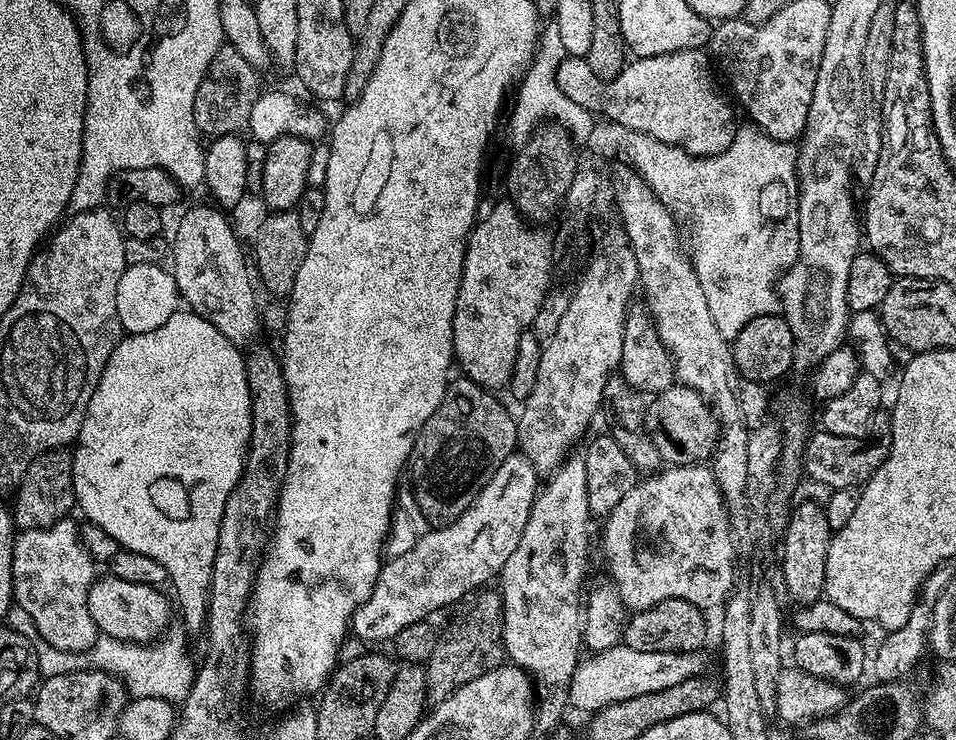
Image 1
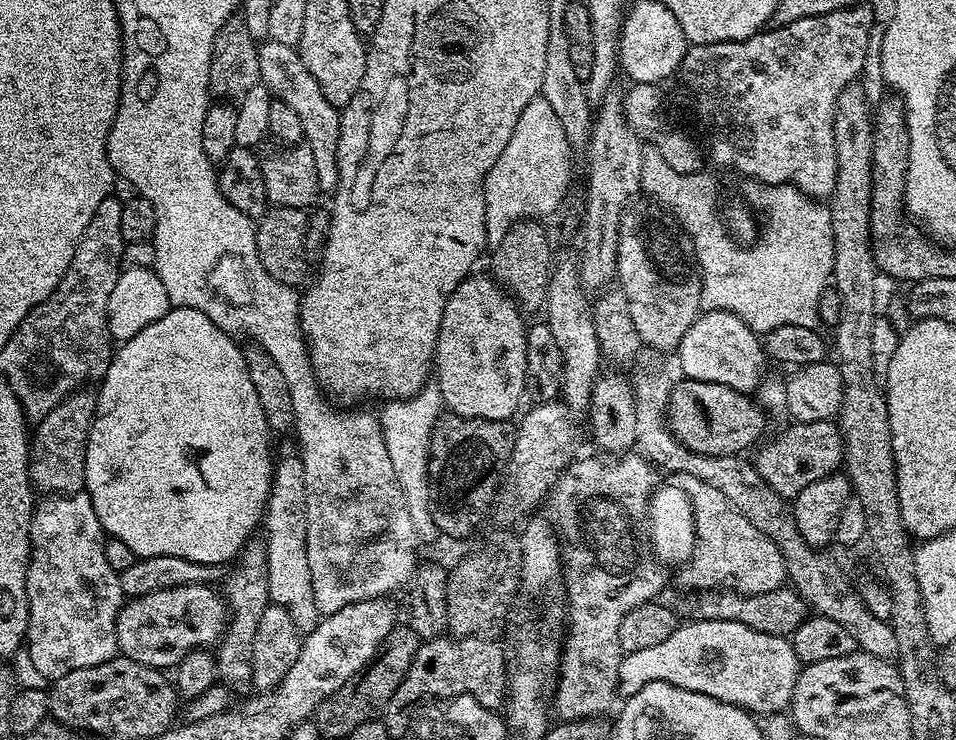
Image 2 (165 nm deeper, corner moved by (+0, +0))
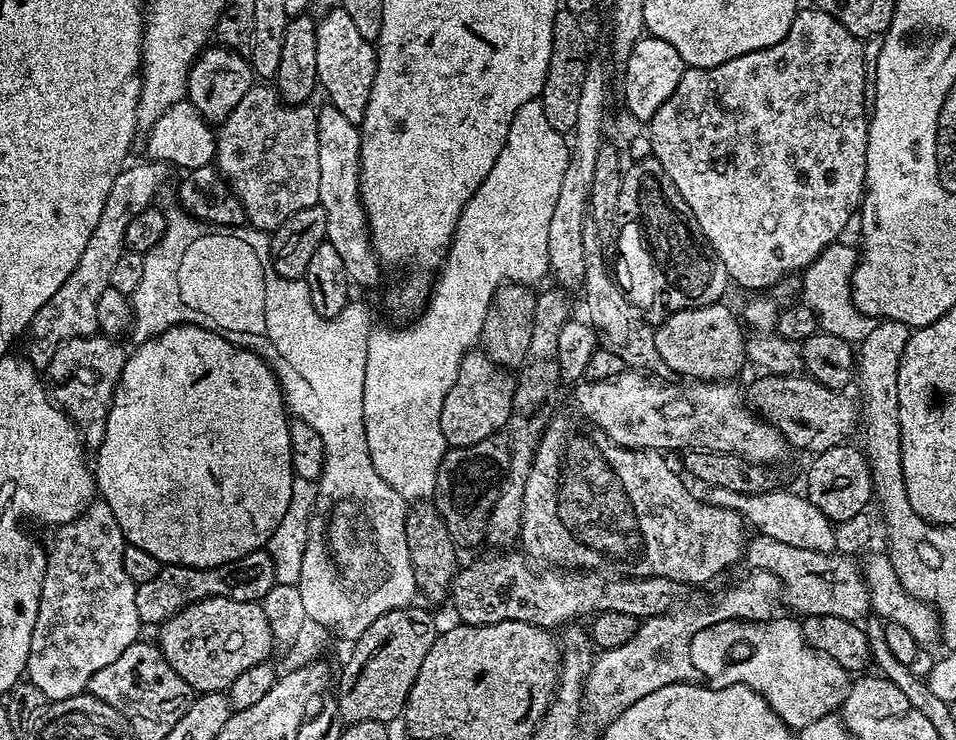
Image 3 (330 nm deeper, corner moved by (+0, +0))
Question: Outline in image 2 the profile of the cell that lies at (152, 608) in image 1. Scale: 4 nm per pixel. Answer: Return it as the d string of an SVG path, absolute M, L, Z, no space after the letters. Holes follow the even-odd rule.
M191 584L158 590L154 594L133 596L121 608L116 618L116 646L127 660L172 670L190 650L204 650L215 645L223 636L229 619L226 601L215 587Z

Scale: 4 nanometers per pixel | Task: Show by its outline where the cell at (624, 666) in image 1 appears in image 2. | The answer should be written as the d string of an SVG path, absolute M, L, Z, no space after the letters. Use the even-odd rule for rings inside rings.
M689 620L676 627L666 642L621 655L618 692L627 698L650 682L670 682L670 686L706 694L745 712L780 714L791 705L801 667L787 636L752 630L742 622Z

